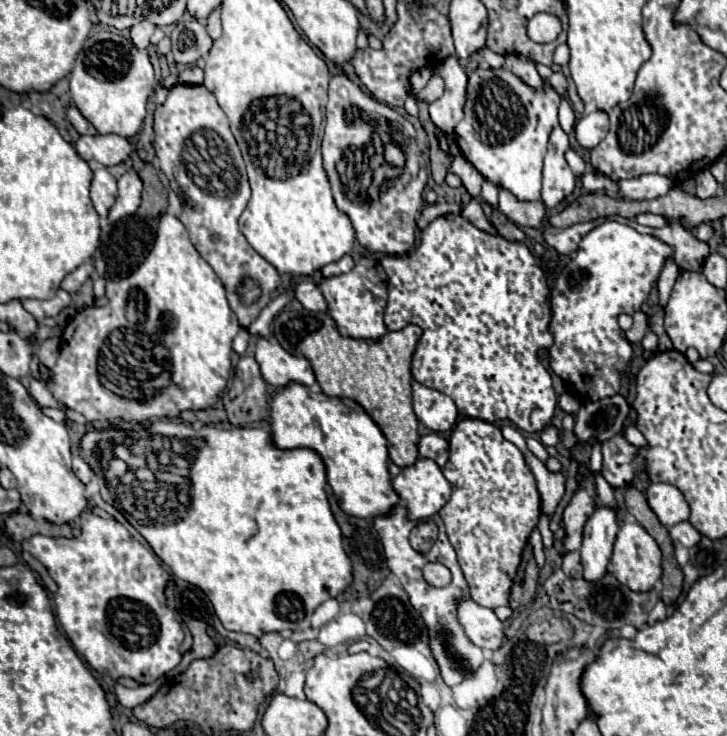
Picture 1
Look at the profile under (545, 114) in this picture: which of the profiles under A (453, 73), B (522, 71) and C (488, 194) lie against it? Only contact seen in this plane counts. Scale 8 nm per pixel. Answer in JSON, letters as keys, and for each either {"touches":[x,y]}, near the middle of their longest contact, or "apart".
{"A":{"touches":[462,109]},"B":{"touches":[521,79]},"C":{"touches":[492,183]}}

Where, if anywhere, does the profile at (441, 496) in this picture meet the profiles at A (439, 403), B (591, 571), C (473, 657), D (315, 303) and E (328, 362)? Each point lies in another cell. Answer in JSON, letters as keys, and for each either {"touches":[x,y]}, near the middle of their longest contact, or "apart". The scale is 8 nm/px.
{"A":"apart","B":"apart","C":{"touches":[406,512]},"D":"apart","E":{"touches":[411,464]}}

